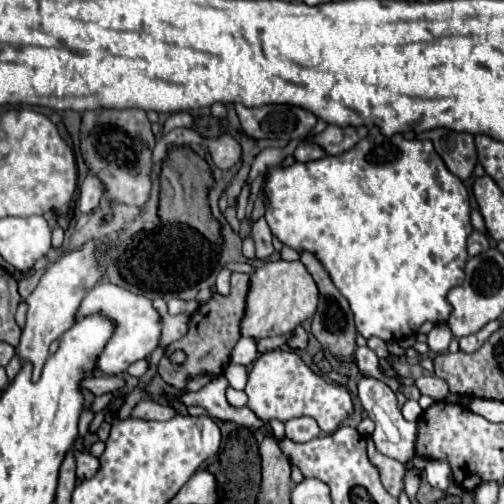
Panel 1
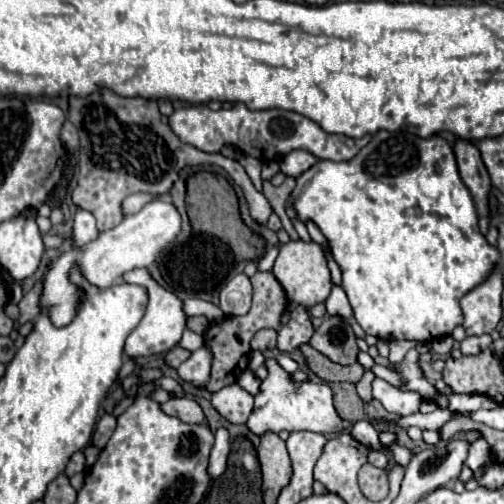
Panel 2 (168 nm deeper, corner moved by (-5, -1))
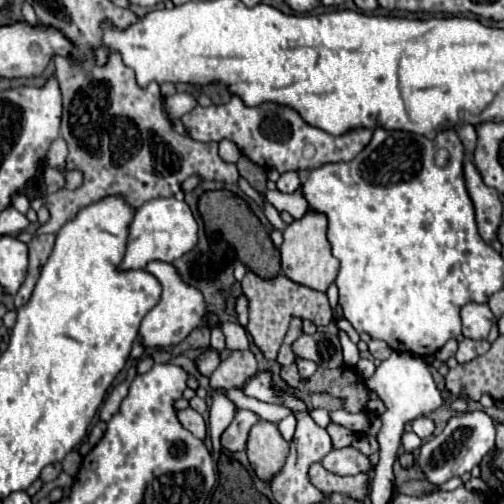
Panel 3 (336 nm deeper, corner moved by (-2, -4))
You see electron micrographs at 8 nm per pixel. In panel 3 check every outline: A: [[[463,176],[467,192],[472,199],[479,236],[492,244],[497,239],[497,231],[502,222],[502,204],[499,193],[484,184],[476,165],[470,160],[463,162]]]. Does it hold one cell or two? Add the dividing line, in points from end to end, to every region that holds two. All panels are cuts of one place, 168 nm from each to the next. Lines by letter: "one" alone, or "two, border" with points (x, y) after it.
A: one

